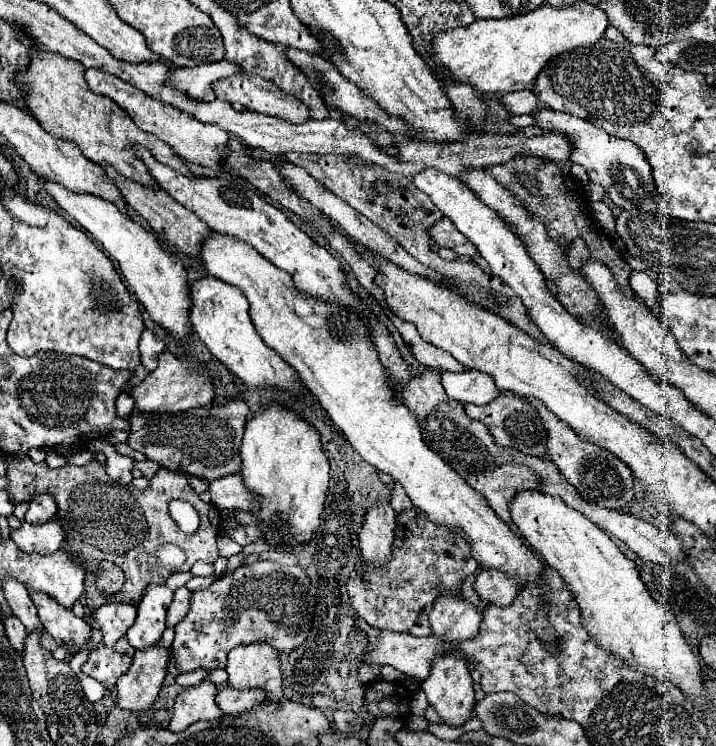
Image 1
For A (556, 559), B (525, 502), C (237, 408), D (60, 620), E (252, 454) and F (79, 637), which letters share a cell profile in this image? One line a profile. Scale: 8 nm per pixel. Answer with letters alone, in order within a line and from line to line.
A B
C
D F
E

